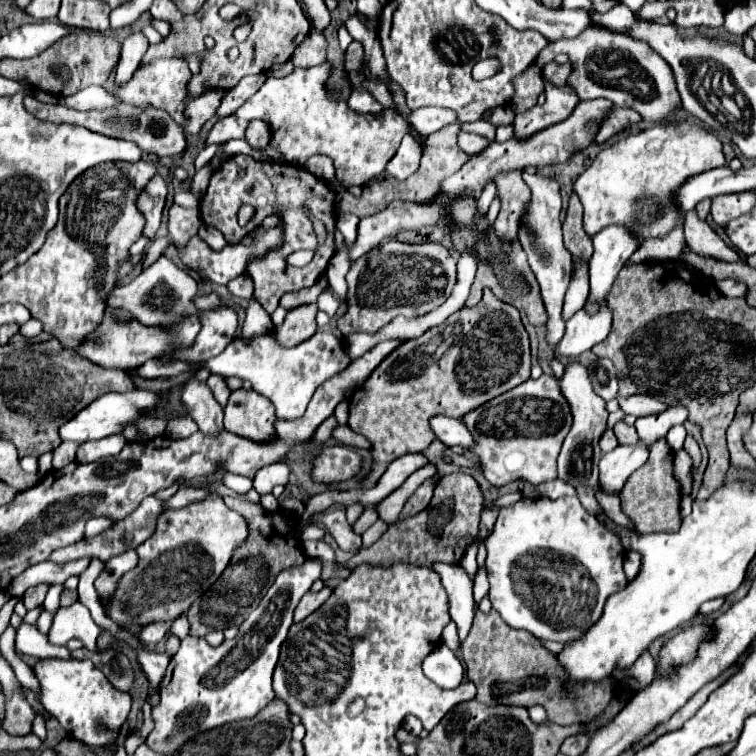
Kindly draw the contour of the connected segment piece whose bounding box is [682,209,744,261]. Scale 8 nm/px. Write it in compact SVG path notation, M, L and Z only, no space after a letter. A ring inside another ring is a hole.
M688 211L684 215L684 237L686 243L692 251L696 251L698 255L704 257L714 257L720 261L744 261L738 253L734 253L734 249L730 249L712 229L706 221L700 221L700 217L696 215L696 211Z

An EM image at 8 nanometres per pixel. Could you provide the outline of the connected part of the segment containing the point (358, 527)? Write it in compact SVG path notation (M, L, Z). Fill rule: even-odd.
M364 509L364 513L360 515L360 519L352 525L352 531L358 533L358 535L362 535L362 533L364 533L376 519L378 519L378 515L376 515L374 509Z

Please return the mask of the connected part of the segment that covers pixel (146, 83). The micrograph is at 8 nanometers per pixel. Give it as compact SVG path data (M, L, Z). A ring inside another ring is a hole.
M156 59L156 61L150 61L148 65L140 65L126 85L114 89L114 97L120 99L122 103L130 103L138 109L148 109L148 107L164 109L184 129L184 109L188 105L186 85L188 85L190 77L192 77L192 73L184 59Z

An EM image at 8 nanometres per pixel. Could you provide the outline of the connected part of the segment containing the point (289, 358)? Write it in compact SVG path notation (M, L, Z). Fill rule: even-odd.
M318 331L314 337L296 347L282 347L272 333L250 339L234 339L220 355L212 357L204 365L222 377L234 375L250 381L256 393L272 401L278 419L298 419L306 411L316 387L332 375L344 371L348 363L350 357L344 353L344 343L328 331Z

